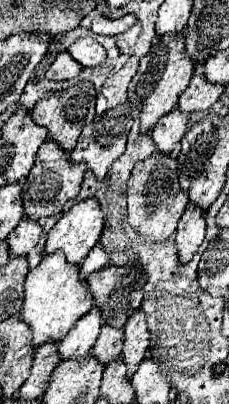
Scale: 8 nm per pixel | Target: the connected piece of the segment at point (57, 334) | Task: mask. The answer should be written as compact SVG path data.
M63 252L43 256L43 260L29 270L21 316L33 330L33 346L41 346L47 340L63 340L63 336L83 314L91 310L91 306L93 302L91 292L87 292L87 282L79 280L79 264L67 264L67 260L63 260Z

